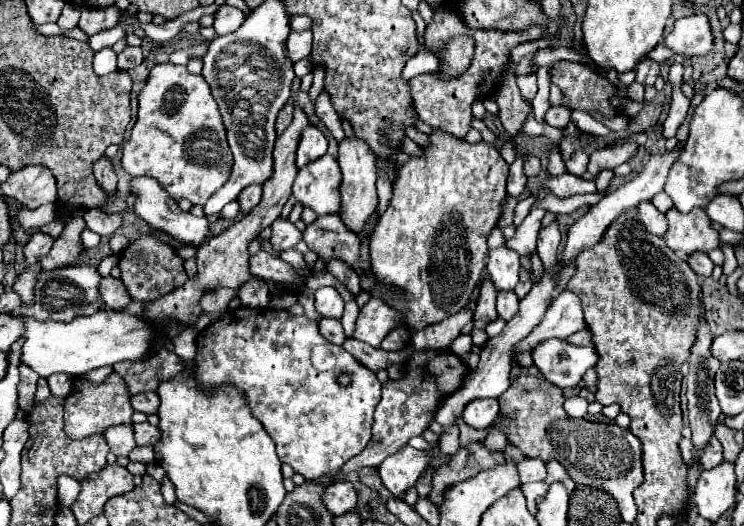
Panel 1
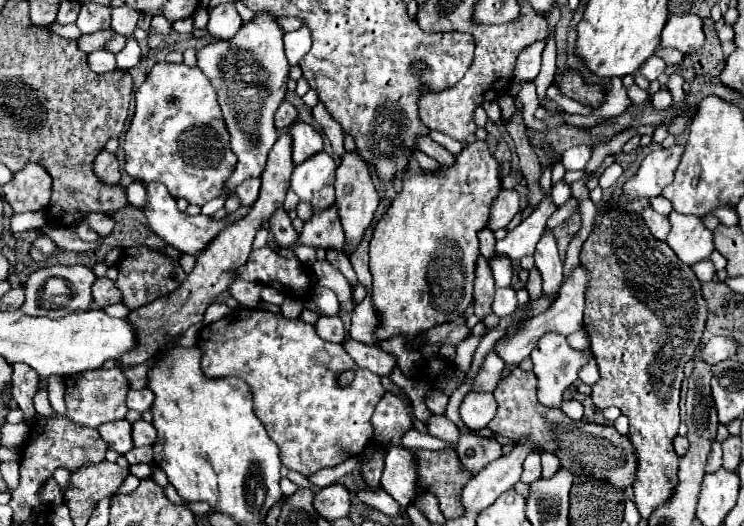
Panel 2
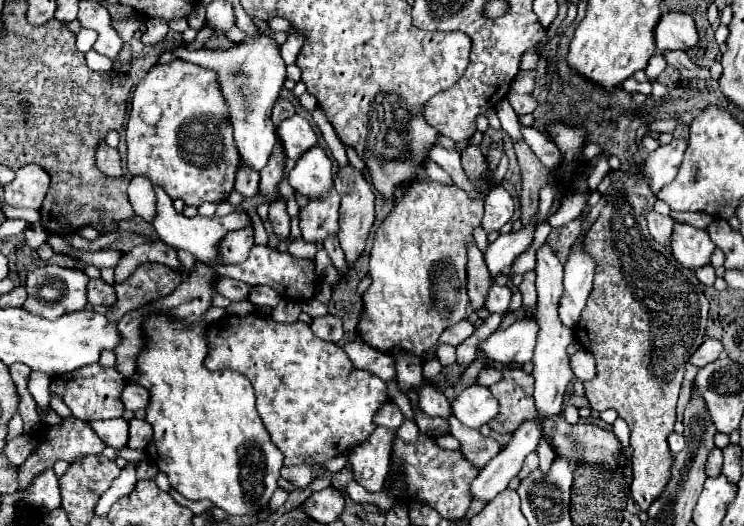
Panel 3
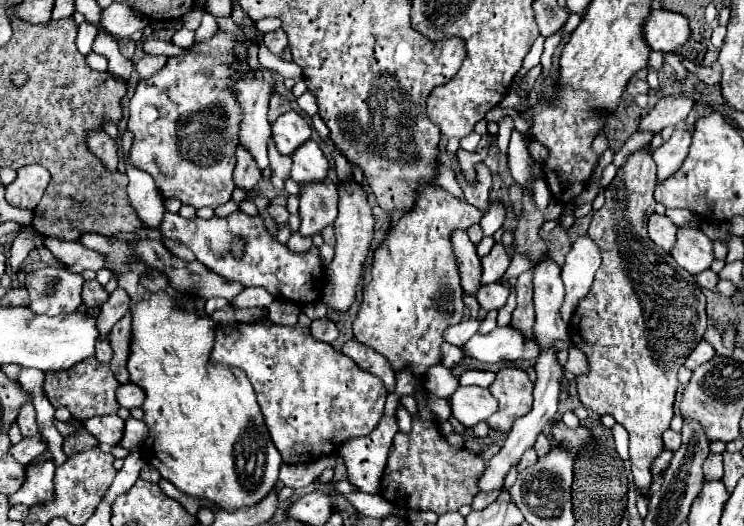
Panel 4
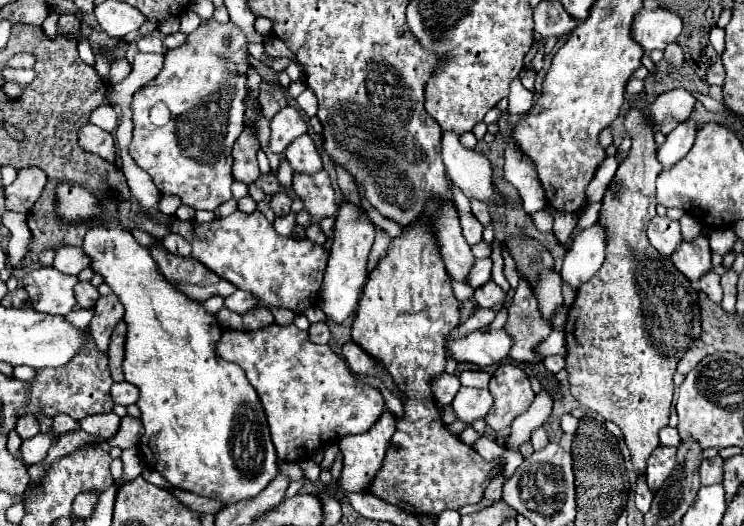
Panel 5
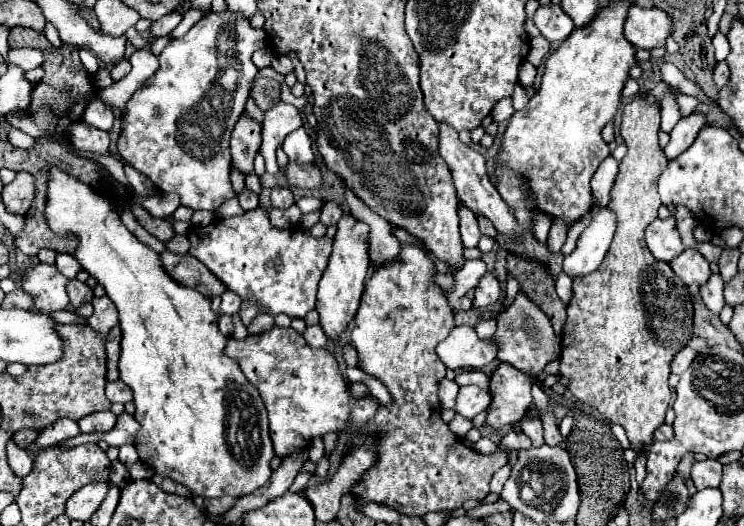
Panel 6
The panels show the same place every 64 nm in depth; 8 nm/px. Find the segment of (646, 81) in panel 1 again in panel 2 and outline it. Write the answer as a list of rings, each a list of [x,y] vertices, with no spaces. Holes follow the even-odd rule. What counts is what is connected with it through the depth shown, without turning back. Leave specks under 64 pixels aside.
[[[650,56],[650,60],[646,60],[646,62],[640,66],[638,72],[652,82],[652,80],[656,80],[656,78],[662,74],[664,68],[666,68],[666,62],[664,62],[664,60],[660,60],[660,58],[656,58],[656,56]]]

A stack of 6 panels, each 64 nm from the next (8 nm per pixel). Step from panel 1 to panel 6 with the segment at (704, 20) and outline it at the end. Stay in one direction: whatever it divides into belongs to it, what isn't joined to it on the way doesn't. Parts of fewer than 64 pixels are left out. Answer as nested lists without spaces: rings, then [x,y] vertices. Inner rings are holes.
[[[632,6],[624,24],[624,36],[636,48],[652,50],[666,44],[666,38],[674,32],[674,20],[660,8]]]

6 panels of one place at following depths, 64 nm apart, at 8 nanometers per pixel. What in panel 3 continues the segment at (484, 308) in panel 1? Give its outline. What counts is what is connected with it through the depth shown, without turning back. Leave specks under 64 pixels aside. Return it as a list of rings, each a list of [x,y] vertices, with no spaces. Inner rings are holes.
[[[476,244],[468,246],[468,294],[470,302],[474,304],[474,310],[482,310],[486,304],[488,290],[492,286],[490,270],[484,262],[484,254]]]

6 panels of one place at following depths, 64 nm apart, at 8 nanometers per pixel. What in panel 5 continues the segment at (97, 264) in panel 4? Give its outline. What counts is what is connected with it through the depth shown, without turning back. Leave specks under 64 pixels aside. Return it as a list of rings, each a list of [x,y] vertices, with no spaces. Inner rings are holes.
[[[58,246],[56,248],[56,258],[54,258],[54,266],[66,274],[80,274],[84,268],[92,266],[92,258],[76,246]]]

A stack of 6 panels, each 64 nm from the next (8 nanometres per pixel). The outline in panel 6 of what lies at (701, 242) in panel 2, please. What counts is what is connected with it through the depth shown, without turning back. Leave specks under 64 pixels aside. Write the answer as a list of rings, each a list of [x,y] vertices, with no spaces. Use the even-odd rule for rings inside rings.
[[[686,248],[680,256],[676,256],[670,262],[670,266],[684,280],[686,286],[704,284],[712,274],[708,260],[698,250],[692,250],[692,248]]]

